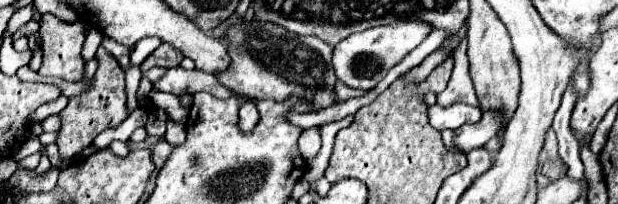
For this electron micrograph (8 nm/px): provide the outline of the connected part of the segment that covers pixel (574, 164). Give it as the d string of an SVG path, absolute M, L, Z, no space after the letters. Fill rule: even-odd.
M567 88L563 94L563 102L555 114L555 134L559 140L559 156L567 164L567 176L581 180L583 178L583 164L579 158L579 140L569 126L573 106L575 106L575 94L571 88Z

